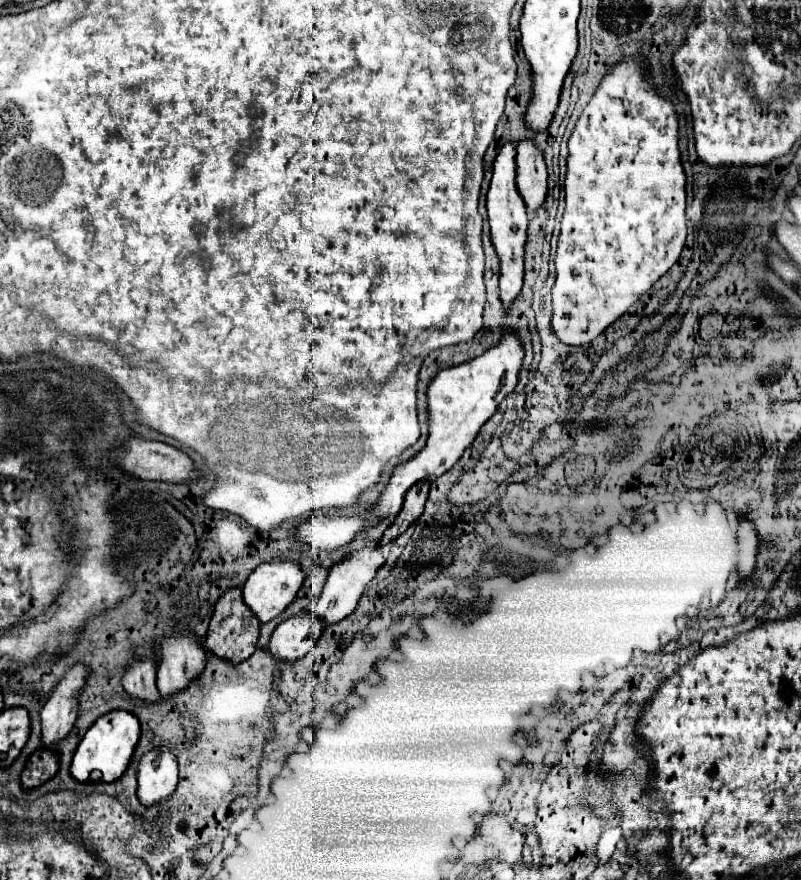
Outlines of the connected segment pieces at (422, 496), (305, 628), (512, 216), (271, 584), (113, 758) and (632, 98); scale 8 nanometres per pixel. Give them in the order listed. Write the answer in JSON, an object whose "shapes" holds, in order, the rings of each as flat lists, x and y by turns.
{"shapes":[[[419,483,419,485,415,485,415,487,411,487,411,489,407,491,401,511,399,511,399,515,393,519,393,523,387,527,387,531,383,533,381,543,393,541,393,539,399,537,401,533,405,533,405,529,407,529,415,519,421,517,423,507,425,507,425,499,427,499,427,493,429,493,429,487,431,487,431,483]],[[307,607,277,625,269,647,273,655,277,655,277,659,295,661,307,655,307,651,321,637,323,629,325,627,321,627,321,623,309,619,309,607]],[[505,143,501,153,495,159,493,165,493,179,489,185,487,193,487,215,489,215,489,225,491,225,491,237,495,251,501,259,501,277,499,277,499,297,503,305,509,305,521,291,523,285,523,245,525,245,525,235,527,235,527,223,529,215,525,211,525,203,521,199,521,193,517,191,517,163,515,163,515,143]],[[281,559,281,561,271,561,271,563,261,563,259,567,253,569,253,573,249,575,249,579,245,581,243,587,243,601,251,607,251,611,261,619,261,623,271,621,273,617,277,617,297,595,297,591,303,587,307,579,305,569,291,561,291,559]],[[113,709,105,715,101,715,85,733,85,737,81,739,75,757,73,757,73,765,71,765,71,775,77,781,89,781,91,777,97,781,113,781,119,779,123,775,123,771,129,765,129,759,133,755,133,749,139,741,139,719,125,709]],[[637,59,617,63,581,113,571,139,565,177,565,213,557,247,553,329,567,345,587,345,623,317,677,261,685,247,685,173,677,147,677,115,645,79]]]}

